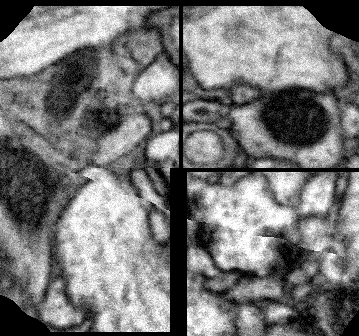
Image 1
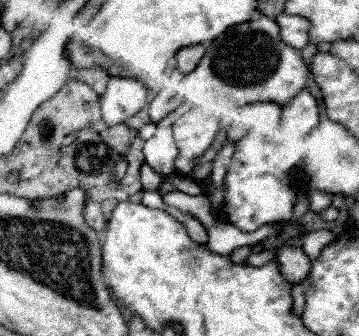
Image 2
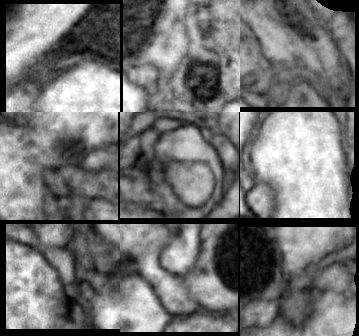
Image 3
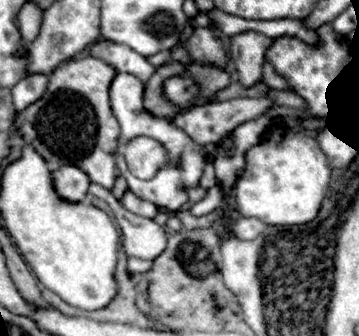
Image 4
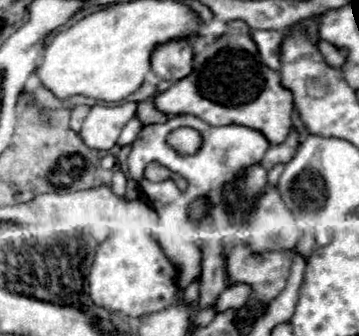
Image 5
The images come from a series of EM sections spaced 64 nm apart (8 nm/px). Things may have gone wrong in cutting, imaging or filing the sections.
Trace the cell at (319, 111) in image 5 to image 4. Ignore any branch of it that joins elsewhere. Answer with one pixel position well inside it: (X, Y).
(70, 24)

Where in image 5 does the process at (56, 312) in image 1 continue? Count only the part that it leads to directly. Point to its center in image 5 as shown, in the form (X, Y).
(163, 332)

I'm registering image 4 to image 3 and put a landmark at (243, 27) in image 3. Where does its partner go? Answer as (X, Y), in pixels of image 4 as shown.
(177, 322)

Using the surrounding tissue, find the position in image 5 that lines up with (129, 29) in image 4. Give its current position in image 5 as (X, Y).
(311, 158)

